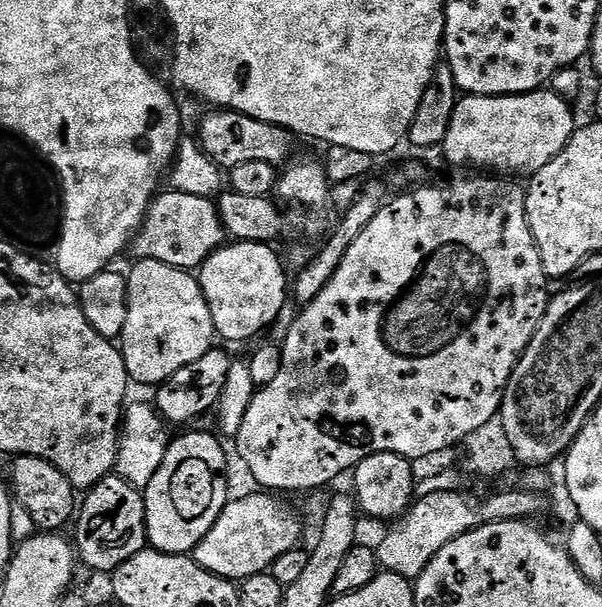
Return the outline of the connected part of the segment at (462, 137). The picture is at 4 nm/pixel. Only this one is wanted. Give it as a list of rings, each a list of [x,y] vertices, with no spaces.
[[[549,88],[534,90],[530,94],[509,94],[503,98],[485,98],[479,94],[459,97],[440,153],[454,166],[475,166],[478,169],[475,171],[493,172],[498,176],[532,176],[570,143],[570,137],[576,129],[570,106],[567,99],[561,98]]]

